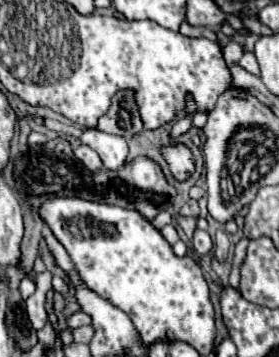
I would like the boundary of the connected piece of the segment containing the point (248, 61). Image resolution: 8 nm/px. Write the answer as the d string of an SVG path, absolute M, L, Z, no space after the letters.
M245 53L245 55L241 57L239 65L241 65L245 71L249 71L251 75L259 75L259 65L257 65L257 59L255 59L253 53Z

